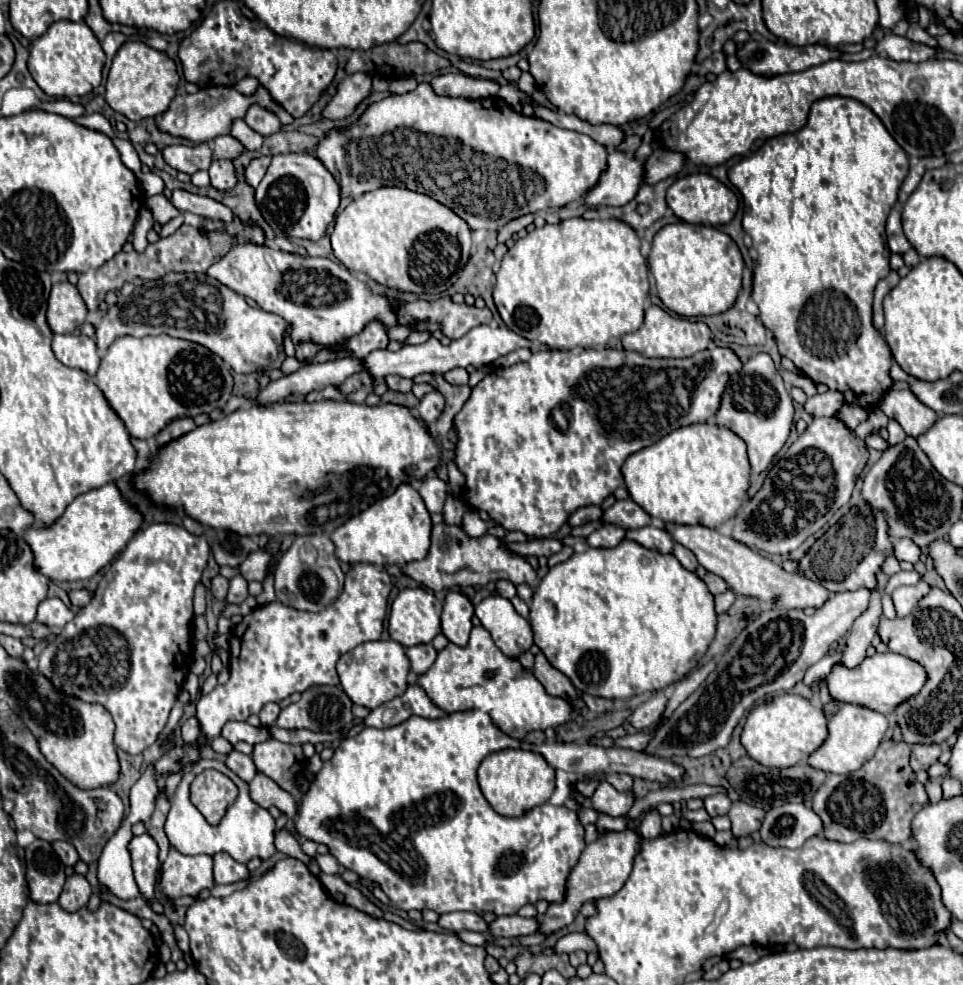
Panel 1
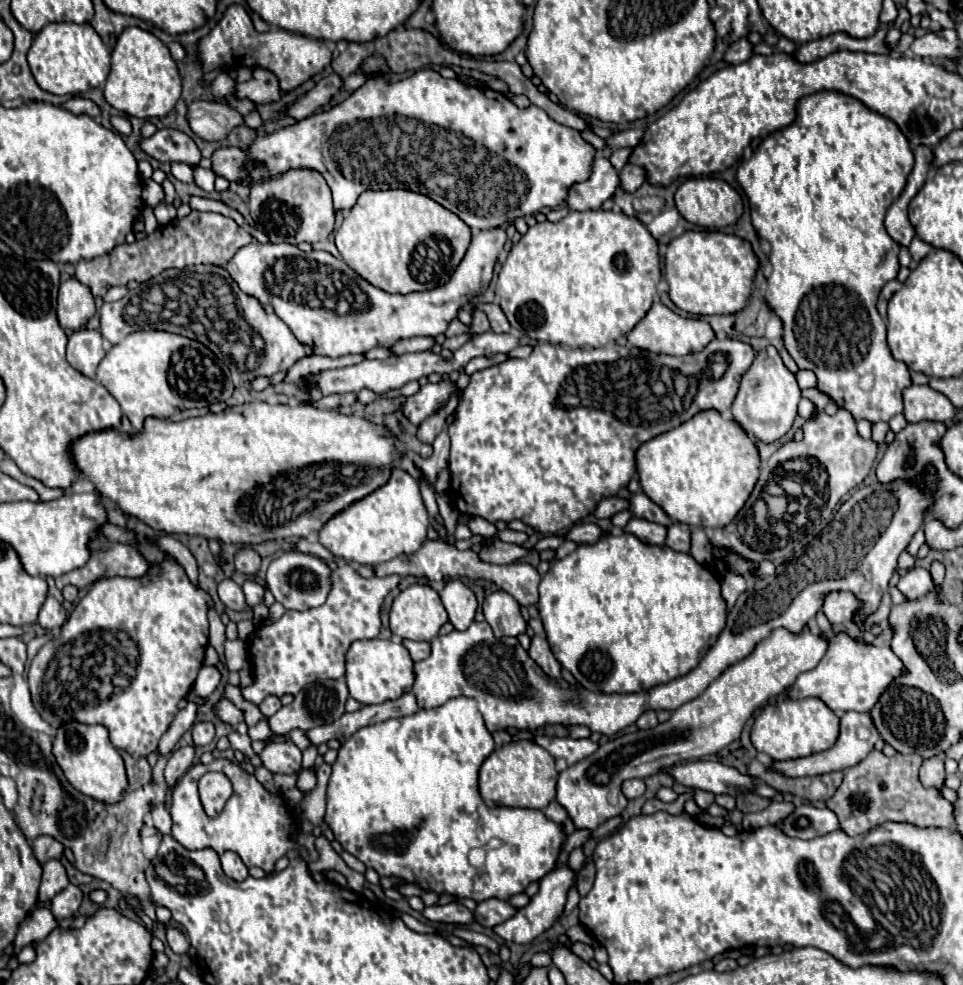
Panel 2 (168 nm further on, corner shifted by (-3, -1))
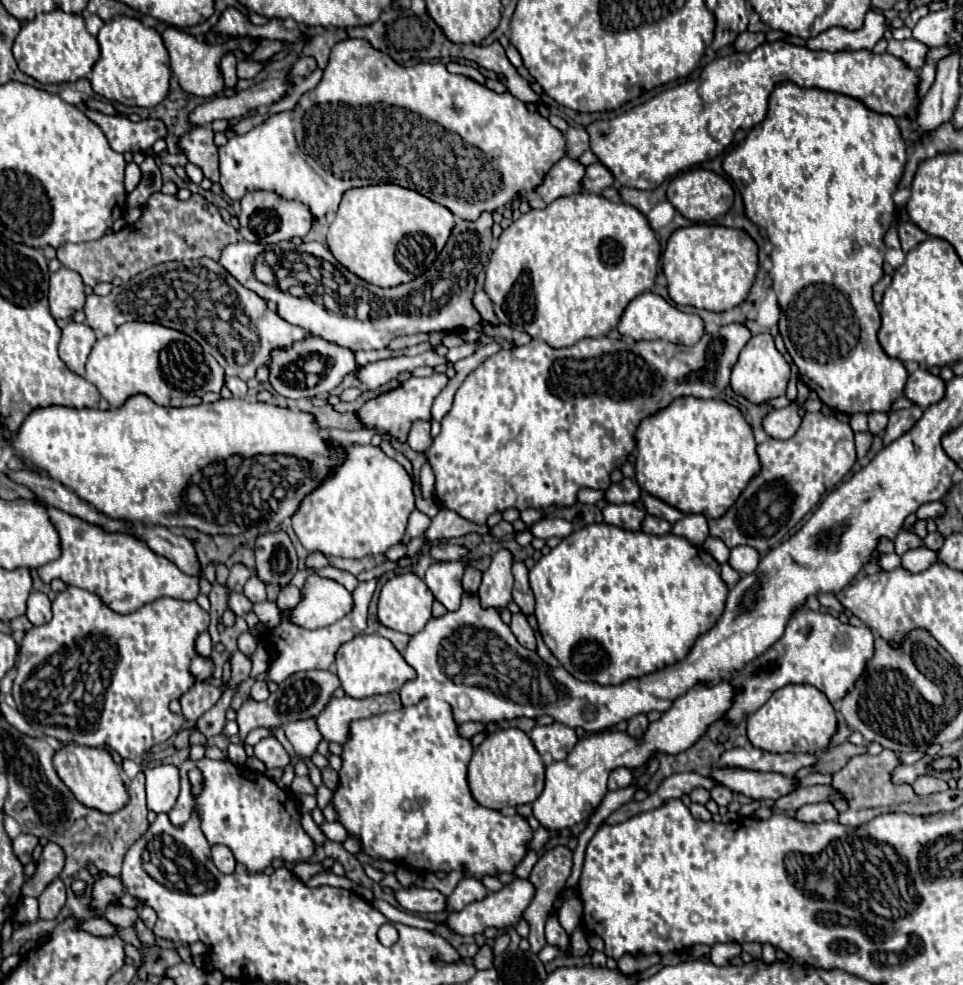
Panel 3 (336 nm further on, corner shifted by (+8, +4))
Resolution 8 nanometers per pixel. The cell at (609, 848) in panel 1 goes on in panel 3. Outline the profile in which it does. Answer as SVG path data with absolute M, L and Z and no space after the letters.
M517 880L517 882L511 882L511 884L505 884L499 892L489 892L483 900L477 900L473 904L467 904L463 910L452 911L447 920L445 920L445 926L462 936L472 936L474 934L481 934L485 928L493 926L493 928L509 928L509 926L515 926L521 916L523 916L523 910L529 906L531 898L533 898L533 884L529 884L527 880Z

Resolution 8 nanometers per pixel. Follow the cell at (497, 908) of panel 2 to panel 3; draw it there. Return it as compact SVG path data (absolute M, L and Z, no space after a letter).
M467 876L467 878L463 878L457 886L455 886L455 890L451 892L451 896L447 896L447 906L451 908L451 910L461 910L461 908L465 908L467 904L471 904L471 902L475 902L475 900L481 900L481 898L485 898L487 896L487 890L485 890L485 886L481 884L481 880L473 880L471 876Z

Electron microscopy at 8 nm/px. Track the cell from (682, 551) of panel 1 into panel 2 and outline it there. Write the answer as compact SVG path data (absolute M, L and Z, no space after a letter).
M672 523L668 527L666 545L678 553L690 553L690 531L682 523Z

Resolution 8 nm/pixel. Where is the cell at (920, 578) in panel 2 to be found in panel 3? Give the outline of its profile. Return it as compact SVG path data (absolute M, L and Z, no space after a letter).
M913 548L913 550L907 550L901 560L903 560L903 568L911 570L911 572L923 572L925 568L929 568L933 562L937 562L937 554L939 552L933 552L931 548Z

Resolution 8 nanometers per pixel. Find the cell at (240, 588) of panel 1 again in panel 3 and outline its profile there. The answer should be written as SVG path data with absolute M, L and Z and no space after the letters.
M251 576L251 578L247 580L247 584L245 584L245 588L243 588L243 594L245 594L251 602L261 602L261 600L267 598L267 596L265 596L265 584L263 584L259 578L255 578L255 576Z

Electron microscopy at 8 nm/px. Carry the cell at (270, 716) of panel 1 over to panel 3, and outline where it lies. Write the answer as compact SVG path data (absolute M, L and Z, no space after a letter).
M255 680L253 688L251 688L251 698L253 700L267 700L269 698L269 690L267 690L265 680Z

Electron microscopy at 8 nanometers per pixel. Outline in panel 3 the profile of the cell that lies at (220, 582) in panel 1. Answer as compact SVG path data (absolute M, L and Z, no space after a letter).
M229 594L227 604L229 604L229 608L231 608L237 616L245 616L247 612L253 610L253 602L251 602L245 594Z

